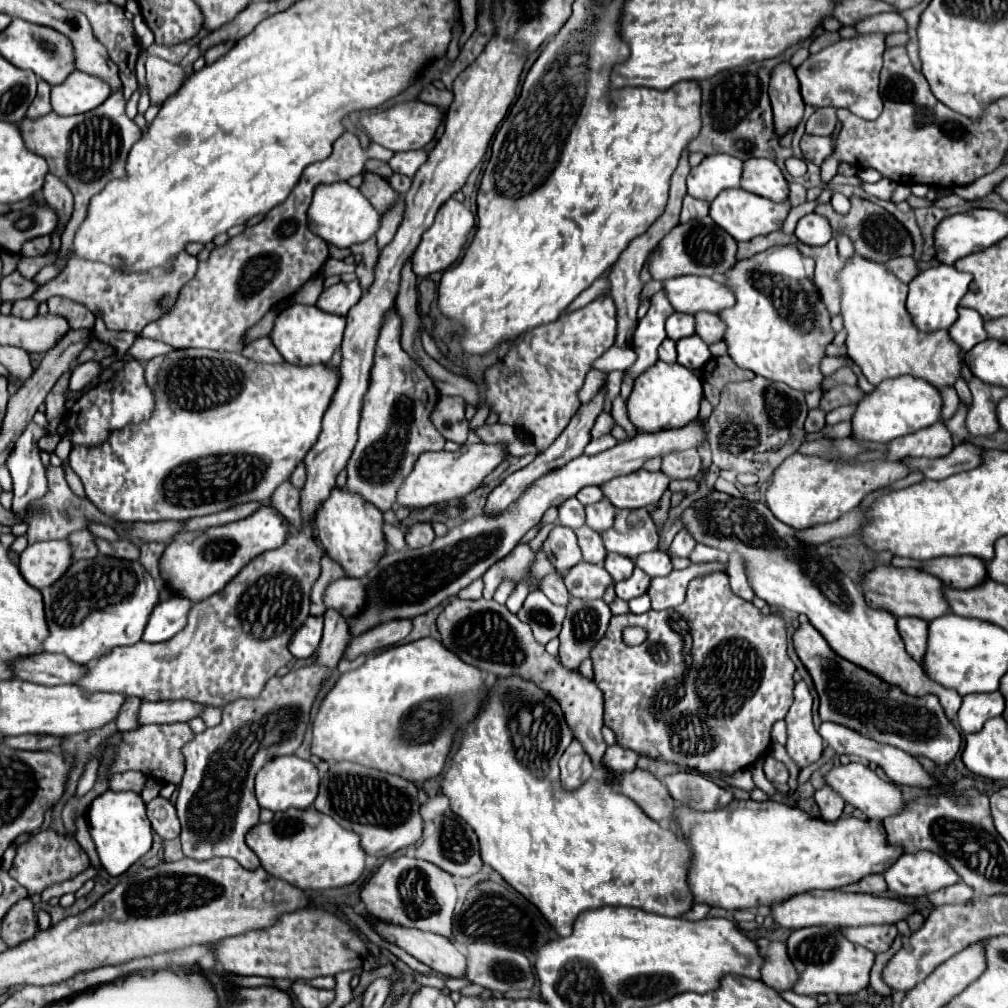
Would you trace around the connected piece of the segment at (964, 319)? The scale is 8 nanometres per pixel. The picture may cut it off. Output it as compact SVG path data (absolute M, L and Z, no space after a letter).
M959 308L959 318L953 324L953 330L949 330L949 334L951 332L953 332L953 342L963 352L969 352L975 344L987 338L987 332L983 328L983 318L979 316L979 312L971 308Z

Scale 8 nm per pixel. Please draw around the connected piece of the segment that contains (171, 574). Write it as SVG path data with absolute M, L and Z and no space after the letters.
M261 506L245 520L207 528L203 532L179 534L171 544L167 544L161 556L161 578L177 594L193 602L201 602L211 594L221 592L221 588L225 588L227 582L233 580L233 576L237 576L259 554L283 546L287 536L291 536L289 522L273 506Z

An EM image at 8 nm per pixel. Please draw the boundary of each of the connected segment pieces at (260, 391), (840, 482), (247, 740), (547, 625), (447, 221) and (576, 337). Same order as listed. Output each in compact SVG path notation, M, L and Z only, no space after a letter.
M173 350L169 352L157 372L153 396L155 396L155 412L151 414L151 420L145 420L143 424L133 424L131 428L123 428L123 432L111 432L111 436L105 440L105 444L97 444L95 448L87 446L75 446L71 450L71 468L81 478L87 498L109 518L119 522L161 522L161 520L187 520L195 516L207 516L221 510L227 510L231 506L251 502L251 500L265 500L269 498L275 488L291 476L295 466L305 458L309 448L315 444L319 432L321 432L321 418L327 410L327 404L331 402L331 396L337 388L337 372L331 370L325 364L319 366L293 366L289 362L283 364L257 364L253 360L247 360L243 354L231 354L231 352L215 352L215 350Z
M793 454L775 470L771 484L767 486L765 498L769 510L781 522L785 522L795 530L807 530L815 524L825 524L841 518L843 514L851 512L855 506L859 506L859 502L867 494L887 488L895 480L905 478L907 474L909 474L907 466L903 466L901 462L873 460L873 462L849 466L849 464L835 464L819 456Z
M305 666L291 670L287 676L273 676L255 698L235 700L223 706L221 724L205 728L183 746L185 774L179 784L175 802L181 820L181 846L187 858L209 860L229 856L243 868L259 868L259 858L245 844L249 828L259 824L259 804L253 790L257 770L265 762L293 754L311 722L311 704L319 686L331 676L329 670Z
M535 592L529 594L527 600L523 602L521 610L517 612L517 618L525 624L531 626L533 636L539 644L547 644L549 640L557 638L561 632L565 608L553 604L545 594Z
M449 198L437 212L435 216L435 222L429 226L429 230L423 234L411 262L413 262L413 272L417 276L429 276L433 272L443 272L447 270L459 256L461 256L461 250L465 248L467 244L467 236L469 232L473 230L475 226L475 216L471 214L471 210L463 204L463 202L457 202L453 198Z
M601 296L587 306L565 312L555 324L539 326L527 332L527 336L521 338L519 344L513 344L499 362L489 366L485 370L485 404L491 412L499 416L501 424L511 424L513 428L523 428L533 436L533 442L537 444L539 452L549 448L557 436L565 430L569 420L579 410L581 402L577 398L587 372L593 368L593 362L615 344L617 336L617 308L611 296Z

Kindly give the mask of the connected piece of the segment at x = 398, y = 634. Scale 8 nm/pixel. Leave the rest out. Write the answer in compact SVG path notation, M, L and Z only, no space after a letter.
M391 620L387 624L381 624L377 628L373 628L371 632L365 632L363 636L357 636L349 650L347 650L347 658L357 658L361 654L369 654L393 644L399 644L405 640L405 636L409 636L409 632L413 630L413 622L411 620Z

